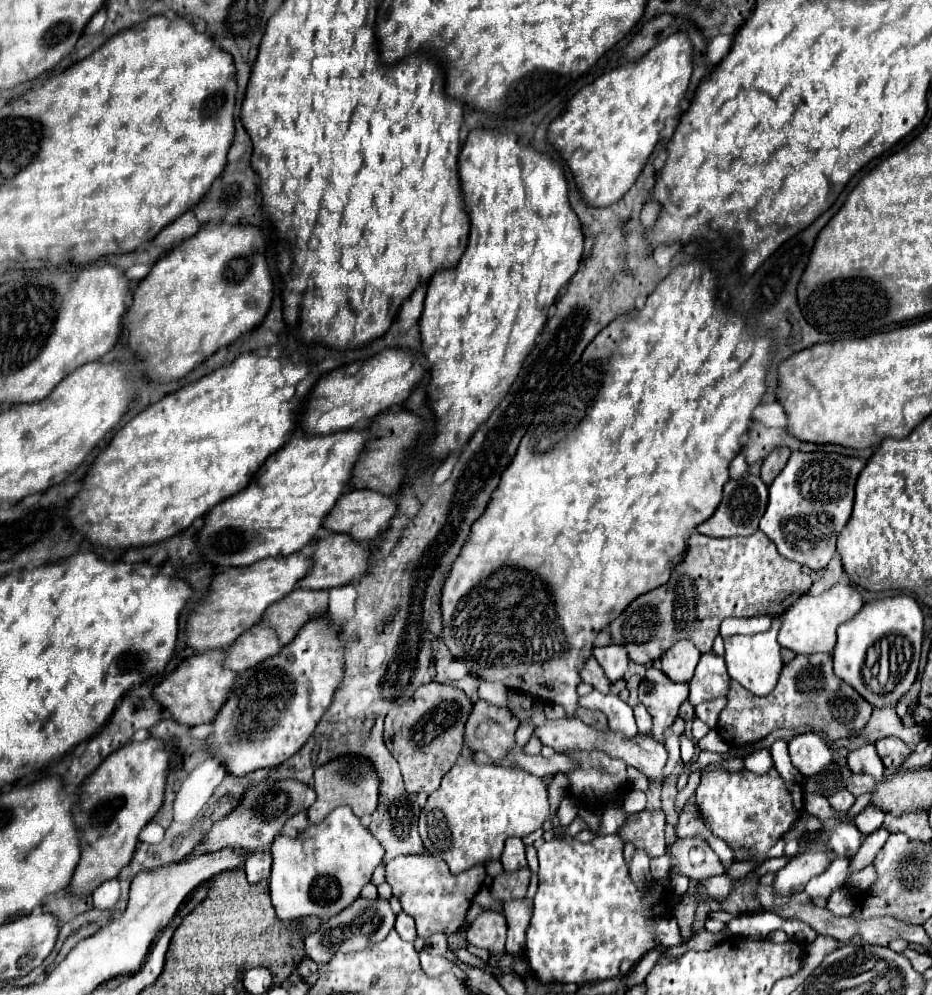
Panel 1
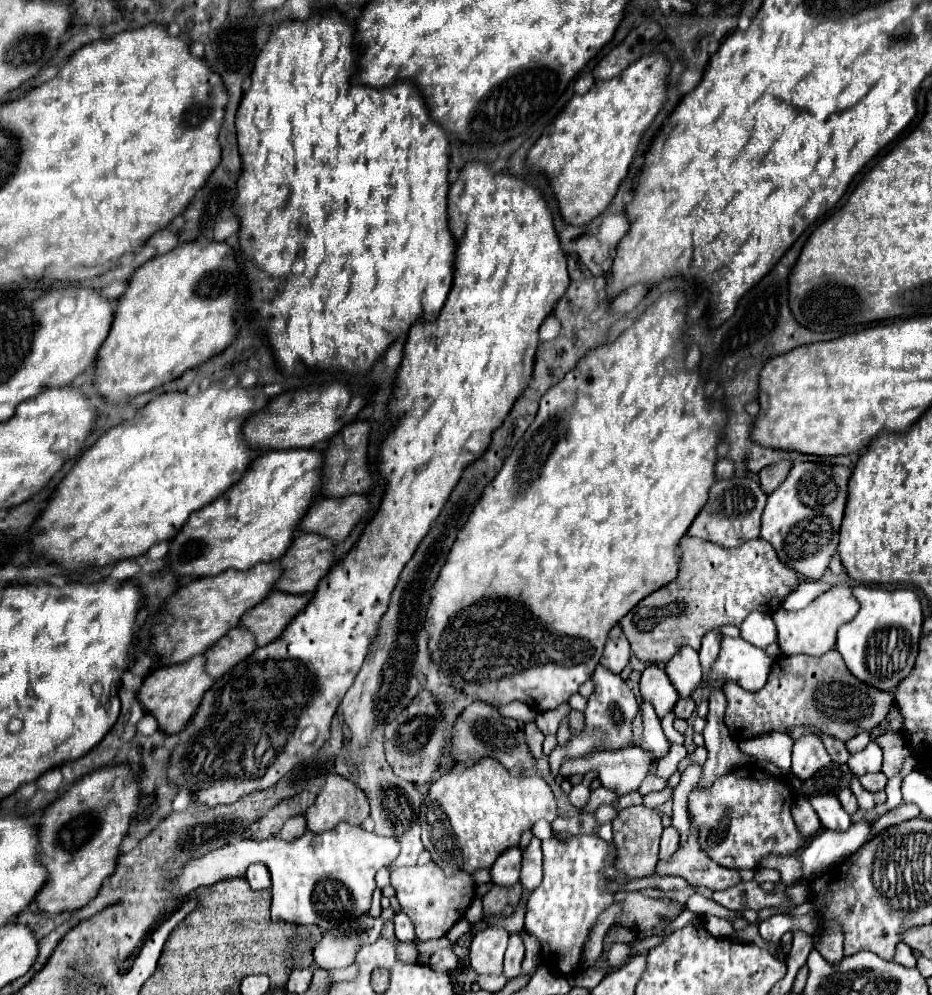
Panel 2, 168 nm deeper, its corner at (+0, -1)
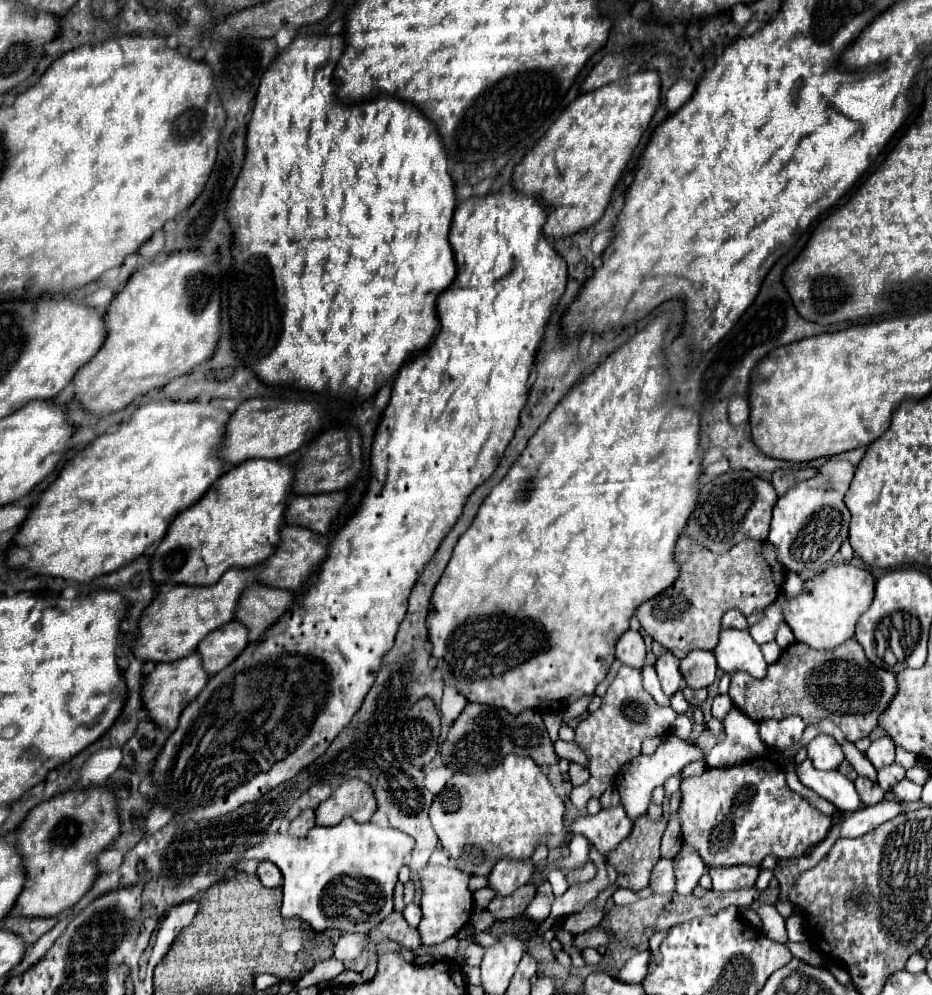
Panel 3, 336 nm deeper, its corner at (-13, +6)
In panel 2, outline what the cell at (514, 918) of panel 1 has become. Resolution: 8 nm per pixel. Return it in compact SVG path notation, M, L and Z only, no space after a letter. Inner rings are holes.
M514 932L514 934L510 934L508 950L506 950L506 956L504 956L504 974L506 974L506 978L516 978L520 974L522 958L524 958L522 934Z

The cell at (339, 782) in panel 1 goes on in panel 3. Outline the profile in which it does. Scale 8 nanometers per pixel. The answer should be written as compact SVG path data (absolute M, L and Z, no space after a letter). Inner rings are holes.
M349 779L339 785L331 799L317 807L317 825L337 825L343 817L353 817L357 823L367 823L375 813L377 803L373 789L361 779Z

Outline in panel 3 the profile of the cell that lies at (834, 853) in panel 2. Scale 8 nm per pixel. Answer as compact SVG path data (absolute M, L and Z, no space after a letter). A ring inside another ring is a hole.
M887 799L871 807L861 807L859 811L847 815L841 827L841 837L853 837L853 839L861 837L901 813L903 813L903 805L899 801L887 801Z

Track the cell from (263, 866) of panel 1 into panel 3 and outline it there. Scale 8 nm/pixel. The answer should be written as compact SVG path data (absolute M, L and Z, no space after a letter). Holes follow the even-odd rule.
M261 861L257 869L257 877L265 887L279 887L281 885L281 871L271 861Z

